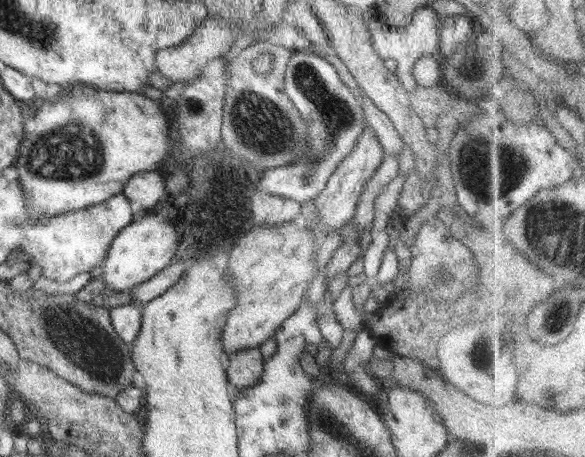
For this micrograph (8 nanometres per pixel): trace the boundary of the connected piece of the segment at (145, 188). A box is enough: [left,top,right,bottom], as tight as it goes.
[122,170,165,209]

